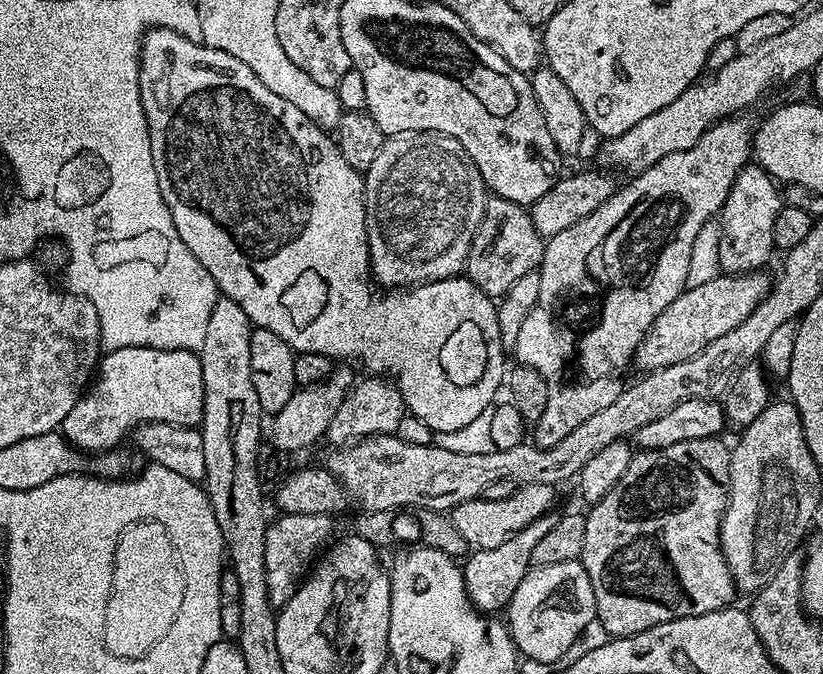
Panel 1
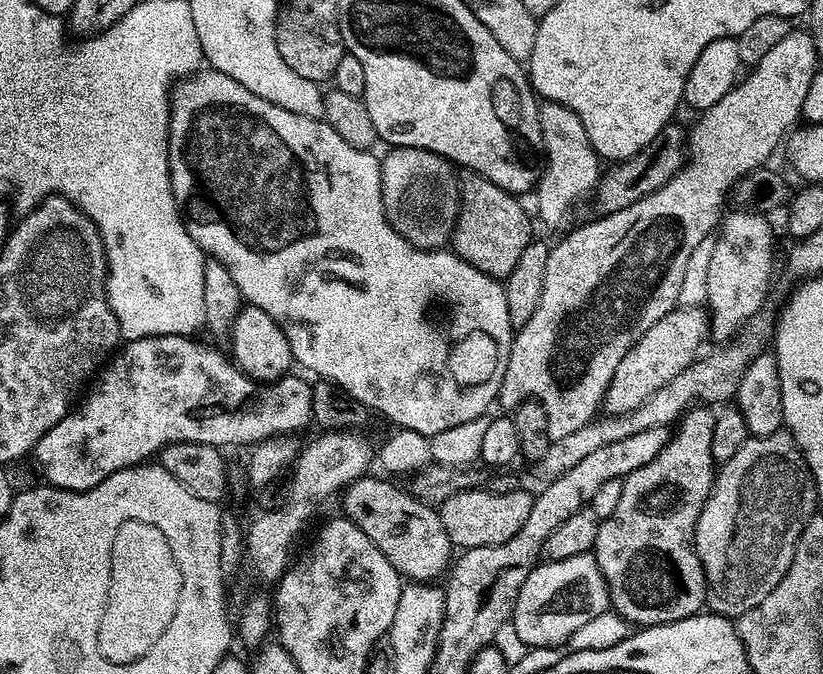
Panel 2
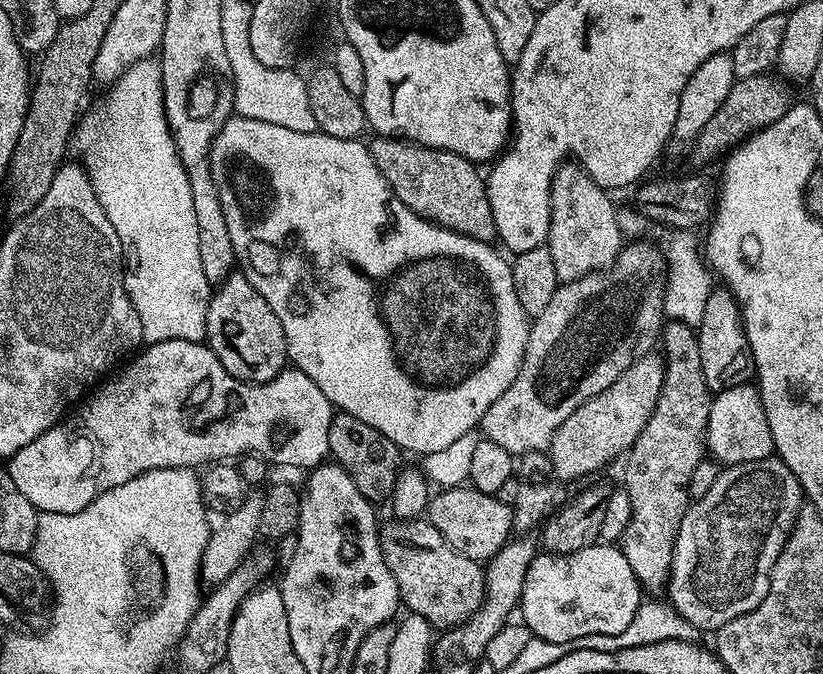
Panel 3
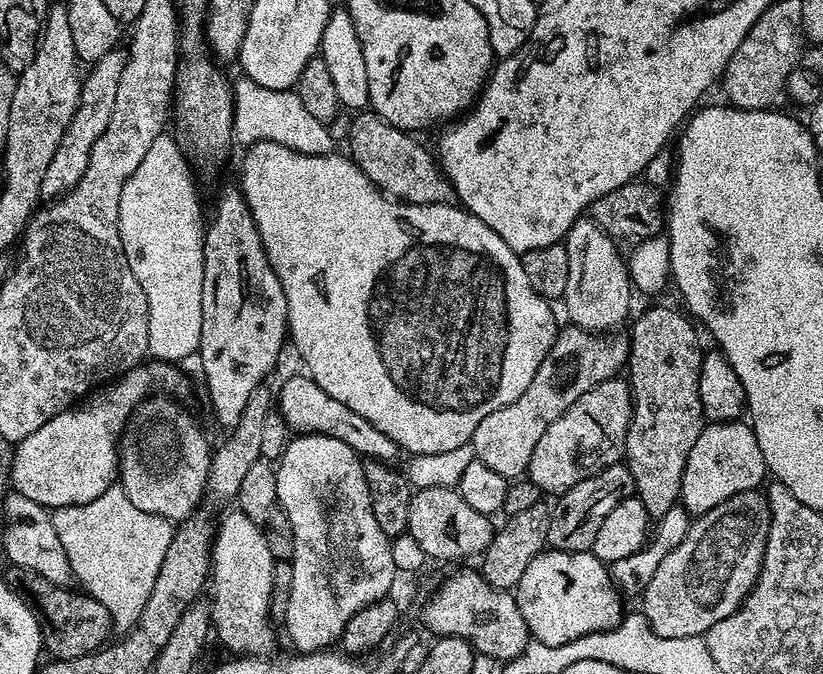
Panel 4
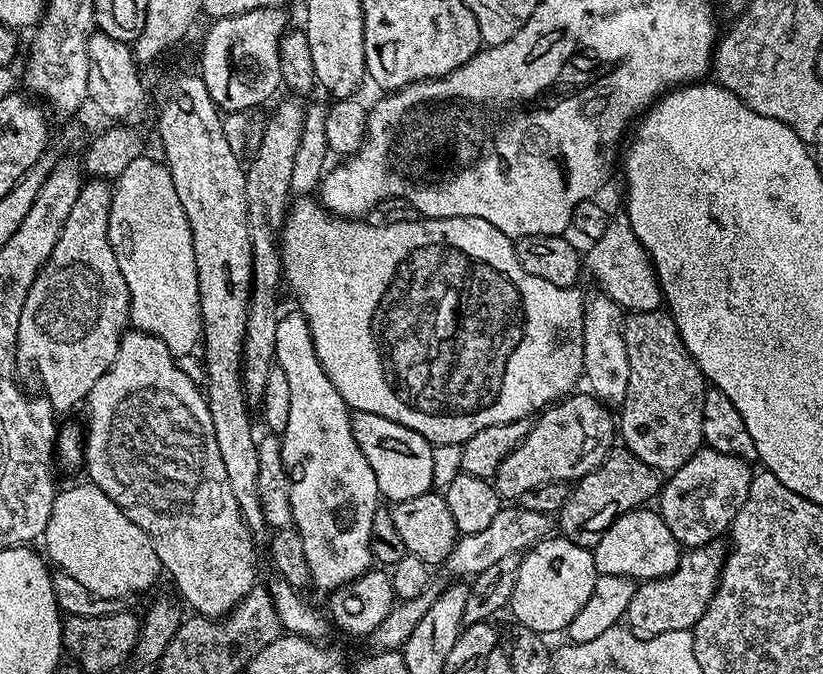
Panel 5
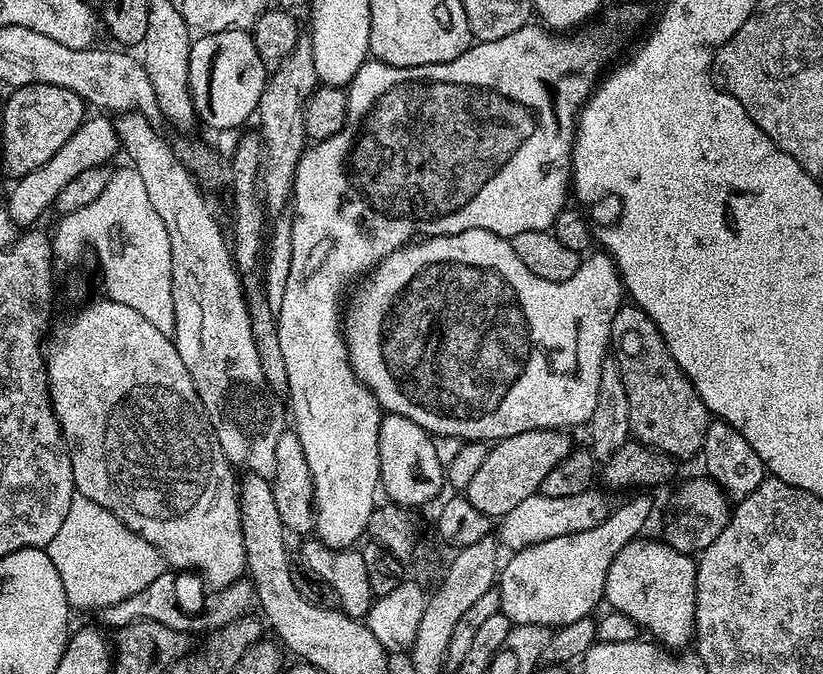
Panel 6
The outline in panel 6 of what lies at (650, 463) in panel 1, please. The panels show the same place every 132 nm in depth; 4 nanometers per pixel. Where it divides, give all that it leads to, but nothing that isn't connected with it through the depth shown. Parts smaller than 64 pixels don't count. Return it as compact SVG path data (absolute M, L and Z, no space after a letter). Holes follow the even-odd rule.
M621 304L618 314L614 314L611 343L622 374L622 386L626 386L626 398L630 398L631 435L648 448L664 452L680 462L691 456L699 457L710 413L688 375L670 354L654 321L635 304Z

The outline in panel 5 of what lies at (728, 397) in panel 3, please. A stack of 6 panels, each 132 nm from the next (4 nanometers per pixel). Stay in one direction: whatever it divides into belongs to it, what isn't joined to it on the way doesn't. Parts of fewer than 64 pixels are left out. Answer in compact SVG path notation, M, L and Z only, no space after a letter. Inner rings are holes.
M702 446L678 471L669 475L658 497L658 511L681 547L690 549L706 545L714 539L719 539L729 529L733 518L737 516L738 510L748 497L754 475L753 469L750 468L751 465L747 461L738 459L737 456L724 455L713 448Z

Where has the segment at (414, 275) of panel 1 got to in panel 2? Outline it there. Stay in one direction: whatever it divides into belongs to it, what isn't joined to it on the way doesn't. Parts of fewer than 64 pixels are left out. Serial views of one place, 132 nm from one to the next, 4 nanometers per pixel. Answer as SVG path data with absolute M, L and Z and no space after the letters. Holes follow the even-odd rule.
M397 148L388 150L380 160L380 177L382 178L382 202L392 229L402 234L404 240L412 243L413 248L440 250L451 241L452 231L460 213L460 184L457 169L452 161L434 154L425 148Z

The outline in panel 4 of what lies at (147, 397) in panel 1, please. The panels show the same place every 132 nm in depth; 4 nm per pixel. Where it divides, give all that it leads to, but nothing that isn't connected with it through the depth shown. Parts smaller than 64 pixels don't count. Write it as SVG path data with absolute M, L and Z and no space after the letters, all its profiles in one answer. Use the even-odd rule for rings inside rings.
M172 362L142 363L95 389L75 406L50 418L46 426L38 426L34 434L19 440L10 456L10 481L16 487L13 489L49 510L94 502L117 479L114 445L132 413L154 390L176 394L172 393L180 388L180 372L176 368L179 367ZM307 375L292 376L281 386L280 392L278 388L278 413L293 433L333 436L338 438L338 442L346 442L346 446L369 461L392 462L398 455L396 443L386 438L378 426L366 422L362 414L354 414L350 406L342 406L342 402L330 398L326 390L319 388Z

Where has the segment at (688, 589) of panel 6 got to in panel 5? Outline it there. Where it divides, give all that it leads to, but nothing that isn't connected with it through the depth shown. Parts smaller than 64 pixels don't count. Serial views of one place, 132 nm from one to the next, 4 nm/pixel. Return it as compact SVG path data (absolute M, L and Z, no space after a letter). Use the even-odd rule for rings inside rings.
M651 507L631 508L619 516L605 532L600 533L600 540L591 549L594 566L602 575L628 576L635 582L661 580L678 566L682 547L671 534L659 511Z

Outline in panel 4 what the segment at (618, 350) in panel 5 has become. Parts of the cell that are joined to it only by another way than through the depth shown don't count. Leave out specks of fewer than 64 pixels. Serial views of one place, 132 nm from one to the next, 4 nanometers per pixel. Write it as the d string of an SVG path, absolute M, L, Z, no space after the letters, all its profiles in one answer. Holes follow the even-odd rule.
M581 218L572 224L572 229L562 241L570 258L570 271L566 277L566 290L562 305L568 311L573 325L587 332L608 334L624 319L629 319L634 289L628 274L625 257L616 249L617 241L607 235L591 218Z

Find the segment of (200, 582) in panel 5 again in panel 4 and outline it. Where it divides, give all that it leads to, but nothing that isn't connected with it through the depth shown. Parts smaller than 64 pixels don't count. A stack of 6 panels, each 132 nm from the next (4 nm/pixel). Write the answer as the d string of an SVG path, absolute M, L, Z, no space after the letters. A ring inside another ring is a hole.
M153 394L143 400L136 411L132 413L131 423L125 427L119 441L118 441L118 484L124 489L126 498L130 498L130 502L134 502L134 506L138 506L138 510L142 510L146 514L154 514L160 516L164 520L179 522L188 519L193 512L197 511L200 499L205 499L206 489L208 486L208 475L210 474L210 462L212 461L212 452L210 451L210 444L208 448L208 440L204 437L204 432L198 425L192 421L192 416L180 404L175 404L175 399L169 398L164 394ZM239 510L219 517L210 557L210 611L215 639L217 636L232 651L229 653L263 656L273 651L276 636L269 615L273 563L261 525L250 522Z

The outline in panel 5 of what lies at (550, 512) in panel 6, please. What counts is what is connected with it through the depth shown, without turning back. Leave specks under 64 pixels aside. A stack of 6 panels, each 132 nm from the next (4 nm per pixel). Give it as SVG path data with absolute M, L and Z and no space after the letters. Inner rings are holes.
M519 506L501 507L500 512L494 514L490 526L486 526L486 530L478 530L478 534L460 536L457 539L451 554L442 565L443 571L448 571L452 578L474 578L482 574L482 570L490 570L490 566L494 566L494 562L499 562L501 558L506 558L506 554L520 556L533 548L539 540L549 539L553 532L553 517Z

